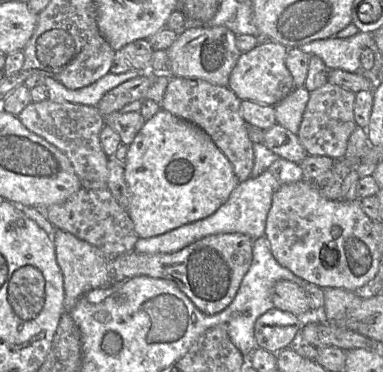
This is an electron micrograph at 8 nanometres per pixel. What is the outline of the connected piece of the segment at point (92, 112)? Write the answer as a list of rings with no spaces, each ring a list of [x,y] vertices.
[[[46,99],[41,102],[32,101],[17,117],[29,131],[42,137],[67,156],[82,188],[107,187],[109,157],[105,154],[100,141],[100,132],[106,124],[97,107]]]

